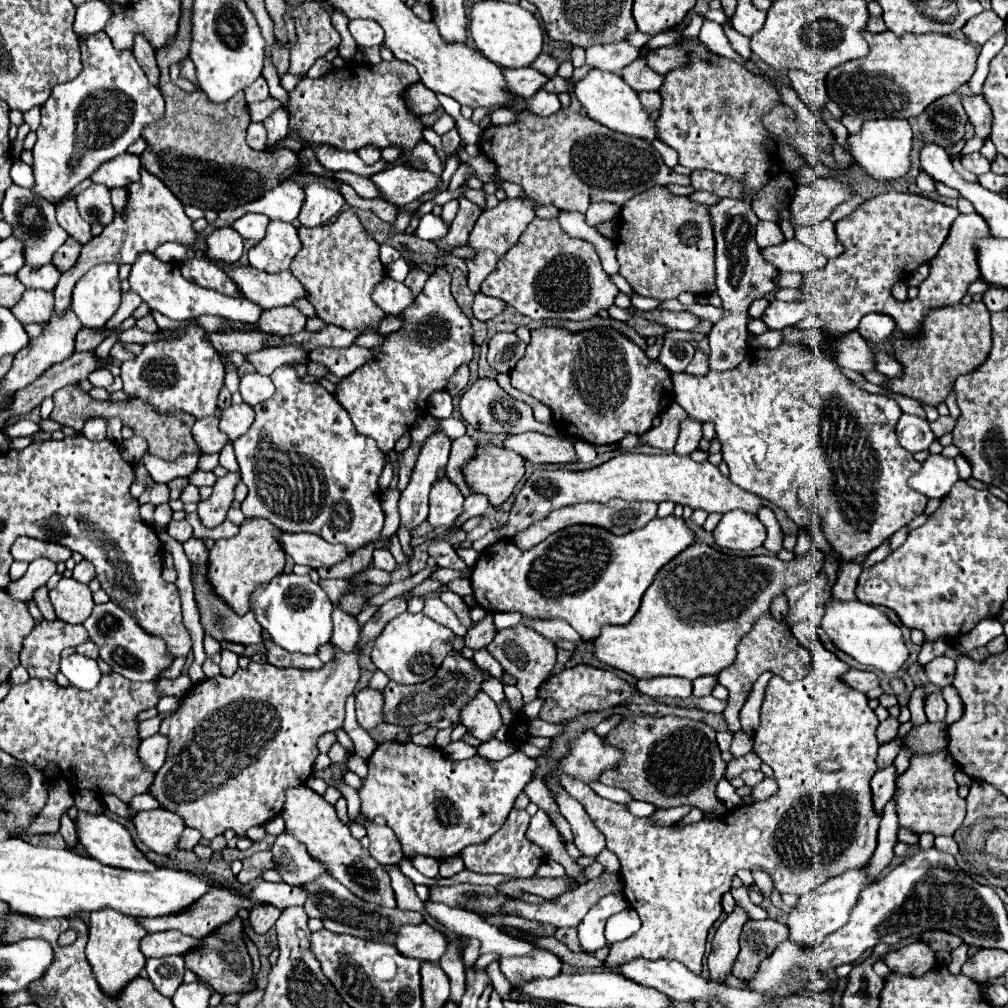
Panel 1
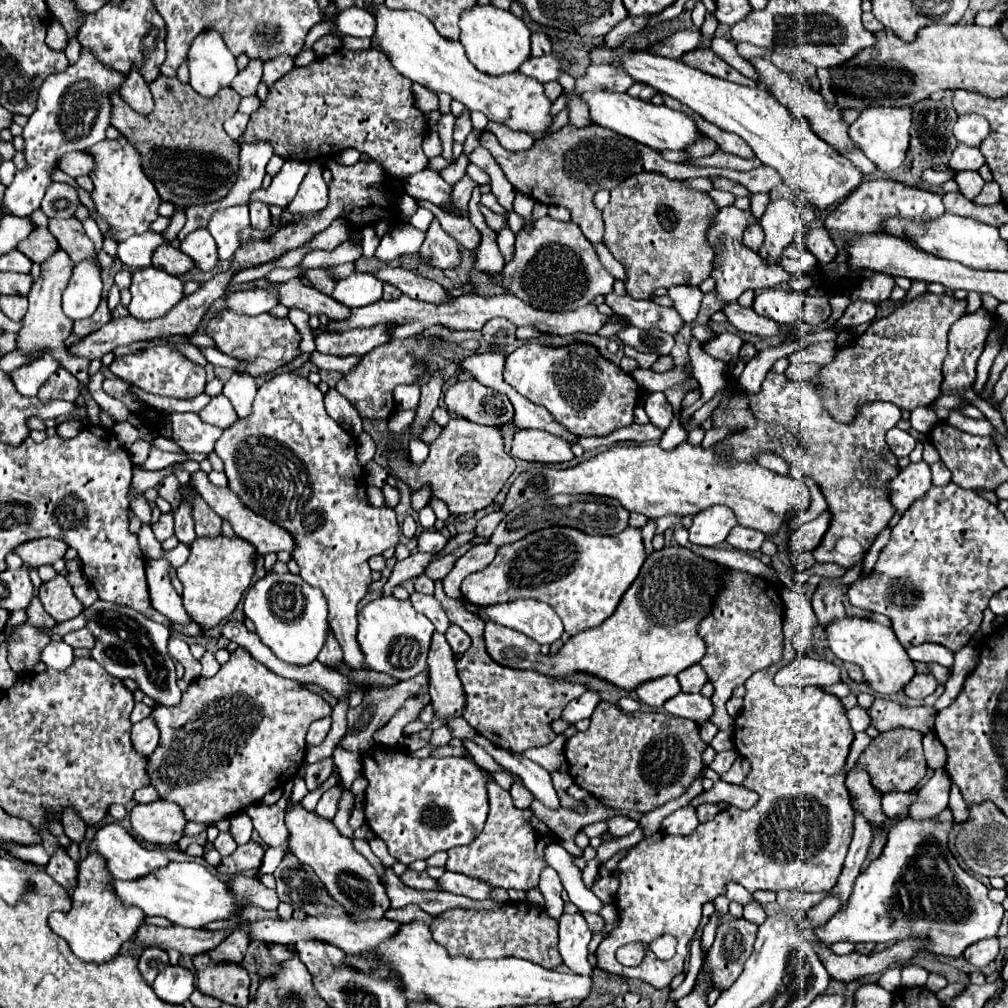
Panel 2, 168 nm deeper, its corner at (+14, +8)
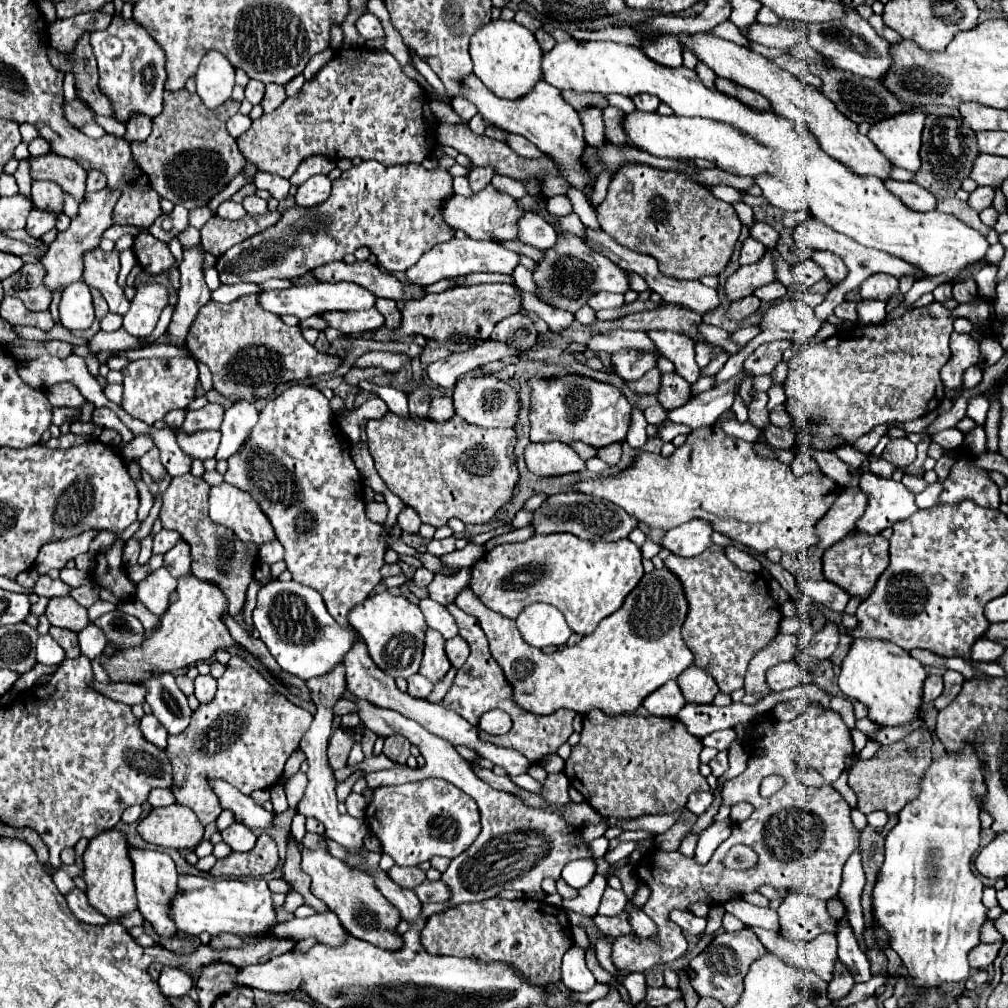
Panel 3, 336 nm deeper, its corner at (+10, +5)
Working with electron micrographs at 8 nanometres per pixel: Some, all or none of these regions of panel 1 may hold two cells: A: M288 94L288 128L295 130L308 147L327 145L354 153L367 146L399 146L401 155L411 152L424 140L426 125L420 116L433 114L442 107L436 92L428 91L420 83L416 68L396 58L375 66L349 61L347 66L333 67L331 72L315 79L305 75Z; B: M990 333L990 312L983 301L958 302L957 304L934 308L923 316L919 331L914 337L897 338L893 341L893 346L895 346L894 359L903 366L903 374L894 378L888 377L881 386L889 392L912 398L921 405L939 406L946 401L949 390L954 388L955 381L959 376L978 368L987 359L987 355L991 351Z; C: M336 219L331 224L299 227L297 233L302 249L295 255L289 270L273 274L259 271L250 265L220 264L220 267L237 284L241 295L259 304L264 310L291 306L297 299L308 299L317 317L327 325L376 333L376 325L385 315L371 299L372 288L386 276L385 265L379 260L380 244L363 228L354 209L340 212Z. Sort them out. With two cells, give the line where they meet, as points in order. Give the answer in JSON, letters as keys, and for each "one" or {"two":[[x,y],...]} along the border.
{"A":{"two":[[419,82],[416,81],[410,85],[403,95],[405,104],[419,117]]},"B":"one","C":{"two":[[289,269],[292,275],[305,288],[308,299]]}}

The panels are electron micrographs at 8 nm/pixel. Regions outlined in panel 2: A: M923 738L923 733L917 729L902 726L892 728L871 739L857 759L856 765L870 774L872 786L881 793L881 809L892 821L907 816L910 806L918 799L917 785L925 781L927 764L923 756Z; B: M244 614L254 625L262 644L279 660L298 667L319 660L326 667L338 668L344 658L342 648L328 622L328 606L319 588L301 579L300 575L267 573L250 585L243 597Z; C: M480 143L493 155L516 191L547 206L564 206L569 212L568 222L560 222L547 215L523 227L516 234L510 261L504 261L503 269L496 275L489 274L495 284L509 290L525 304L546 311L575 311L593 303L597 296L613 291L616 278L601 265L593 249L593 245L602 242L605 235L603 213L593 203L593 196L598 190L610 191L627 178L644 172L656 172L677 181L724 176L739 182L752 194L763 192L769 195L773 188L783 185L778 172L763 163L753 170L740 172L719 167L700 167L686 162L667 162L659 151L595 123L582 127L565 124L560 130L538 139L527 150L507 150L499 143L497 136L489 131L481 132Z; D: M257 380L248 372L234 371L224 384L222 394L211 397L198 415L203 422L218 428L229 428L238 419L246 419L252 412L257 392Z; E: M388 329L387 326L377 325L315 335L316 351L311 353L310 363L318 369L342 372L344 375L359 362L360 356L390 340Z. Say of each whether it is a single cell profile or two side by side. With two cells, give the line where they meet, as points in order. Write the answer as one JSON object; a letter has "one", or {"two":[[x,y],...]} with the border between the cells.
{"A":{"two":[[916,787],[904,791],[884,791],[881,794]]},"B":{"two":[[329,628],[324,644],[318,651],[316,658]]},"C":{"two":[[570,221],[580,229],[581,233],[592,245]]},"D":{"two":[[222,394],[229,400],[238,418]]},"E":{"two":[[315,351],[340,357],[348,355],[359,357]]}}

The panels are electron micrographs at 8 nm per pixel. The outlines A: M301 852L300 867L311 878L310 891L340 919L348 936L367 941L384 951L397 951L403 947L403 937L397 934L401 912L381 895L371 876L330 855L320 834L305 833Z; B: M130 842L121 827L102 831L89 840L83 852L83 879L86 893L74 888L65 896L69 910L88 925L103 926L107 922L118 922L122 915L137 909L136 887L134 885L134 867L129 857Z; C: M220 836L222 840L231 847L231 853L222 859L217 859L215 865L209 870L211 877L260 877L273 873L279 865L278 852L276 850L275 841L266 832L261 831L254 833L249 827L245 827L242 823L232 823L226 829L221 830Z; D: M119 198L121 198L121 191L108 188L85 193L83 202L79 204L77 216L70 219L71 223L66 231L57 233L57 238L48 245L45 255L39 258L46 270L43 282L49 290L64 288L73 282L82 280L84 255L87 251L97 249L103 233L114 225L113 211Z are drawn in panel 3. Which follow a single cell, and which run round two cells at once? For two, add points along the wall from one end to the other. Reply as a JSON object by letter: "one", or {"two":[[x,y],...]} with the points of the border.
{"A":"one","B":{"two":[[86,893],[88,902],[108,921]]},"C":{"two":[[257,833],[256,841],[251,848],[245,852],[231,852]]},"D":"one"}

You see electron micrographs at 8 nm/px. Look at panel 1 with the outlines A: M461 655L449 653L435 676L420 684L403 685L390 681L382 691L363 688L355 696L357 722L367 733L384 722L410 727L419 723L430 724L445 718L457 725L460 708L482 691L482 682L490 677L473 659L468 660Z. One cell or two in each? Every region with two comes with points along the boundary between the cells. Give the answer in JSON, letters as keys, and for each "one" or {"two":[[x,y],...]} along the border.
{"A":{"two":[[382,691],[381,713],[384,721]]}}

